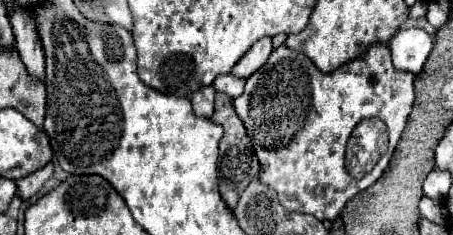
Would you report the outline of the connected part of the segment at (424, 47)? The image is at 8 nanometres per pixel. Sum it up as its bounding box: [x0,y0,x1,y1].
[390,28,432,74]

